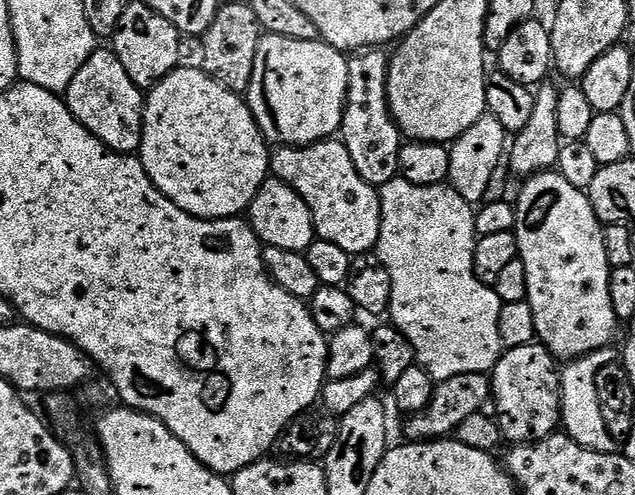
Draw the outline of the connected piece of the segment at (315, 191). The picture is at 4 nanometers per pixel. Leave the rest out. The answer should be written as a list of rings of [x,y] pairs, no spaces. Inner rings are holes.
[[[339,138],[320,140],[305,148],[277,147],[270,156],[270,172],[273,177],[290,186],[300,195],[302,202],[310,206],[316,235],[332,242],[350,257],[371,253],[376,247],[382,230],[380,193],[354,170],[350,150]]]

